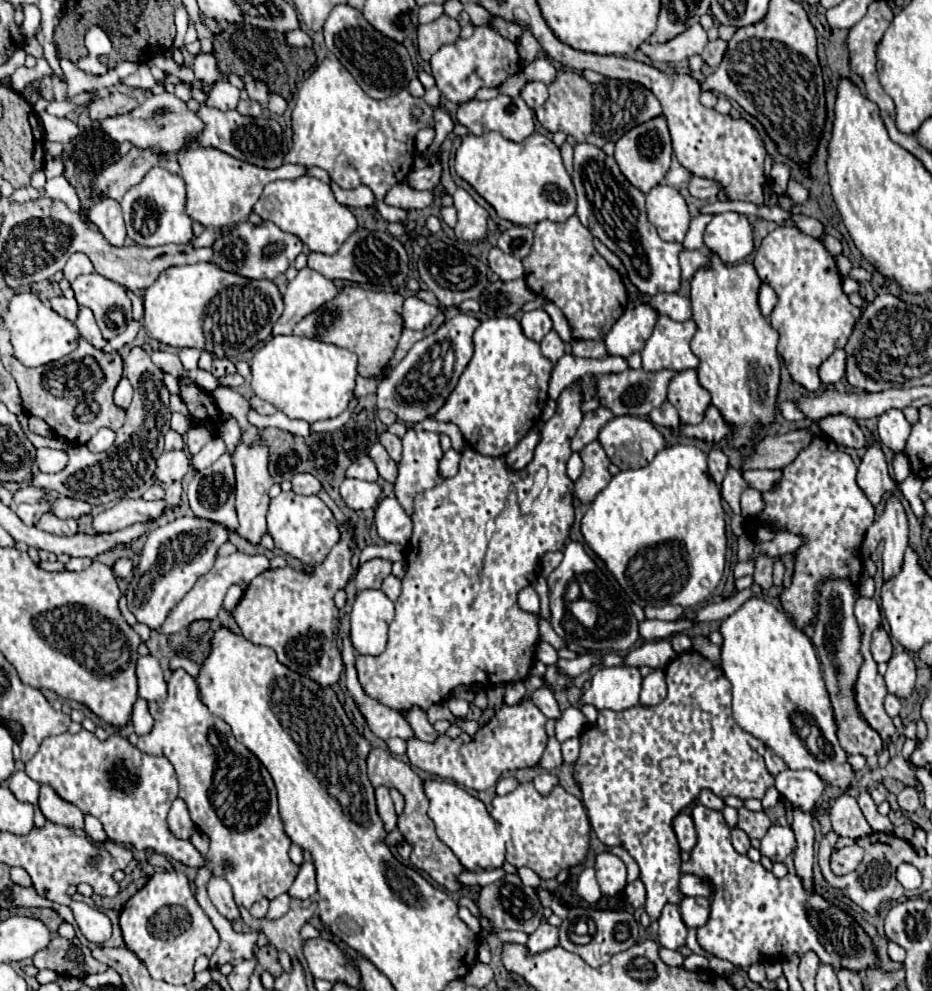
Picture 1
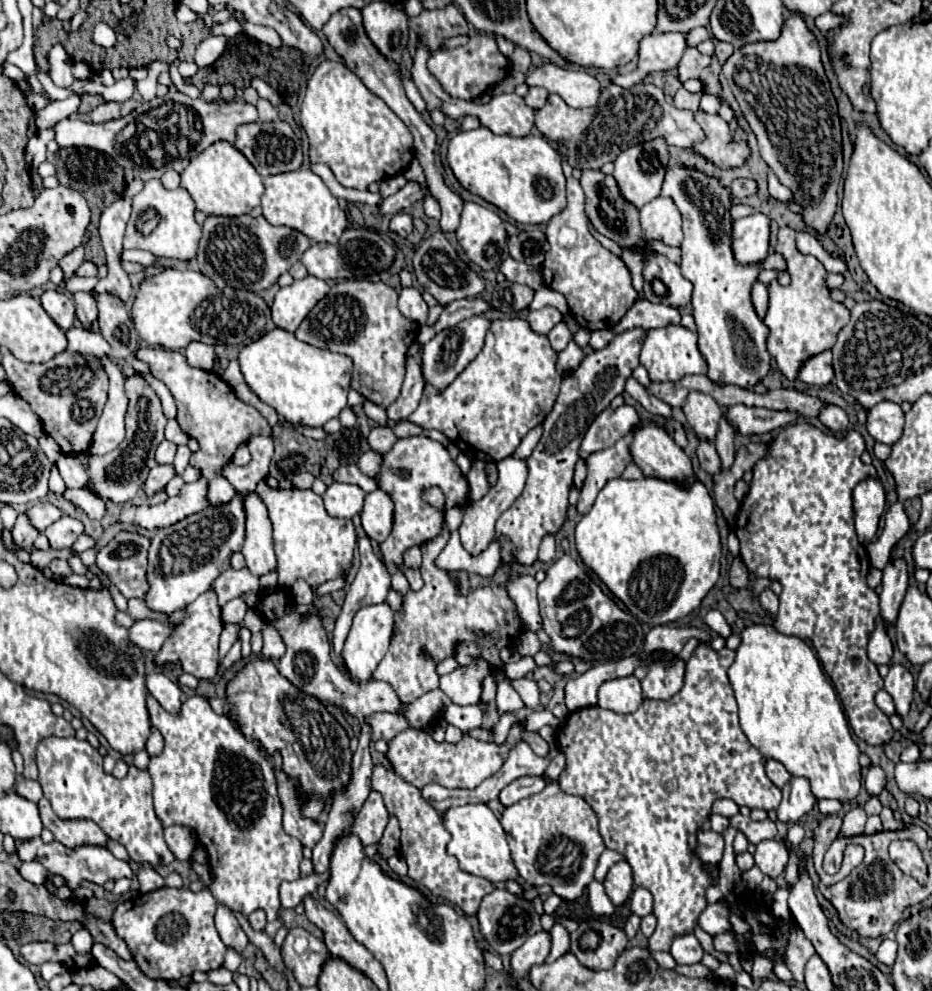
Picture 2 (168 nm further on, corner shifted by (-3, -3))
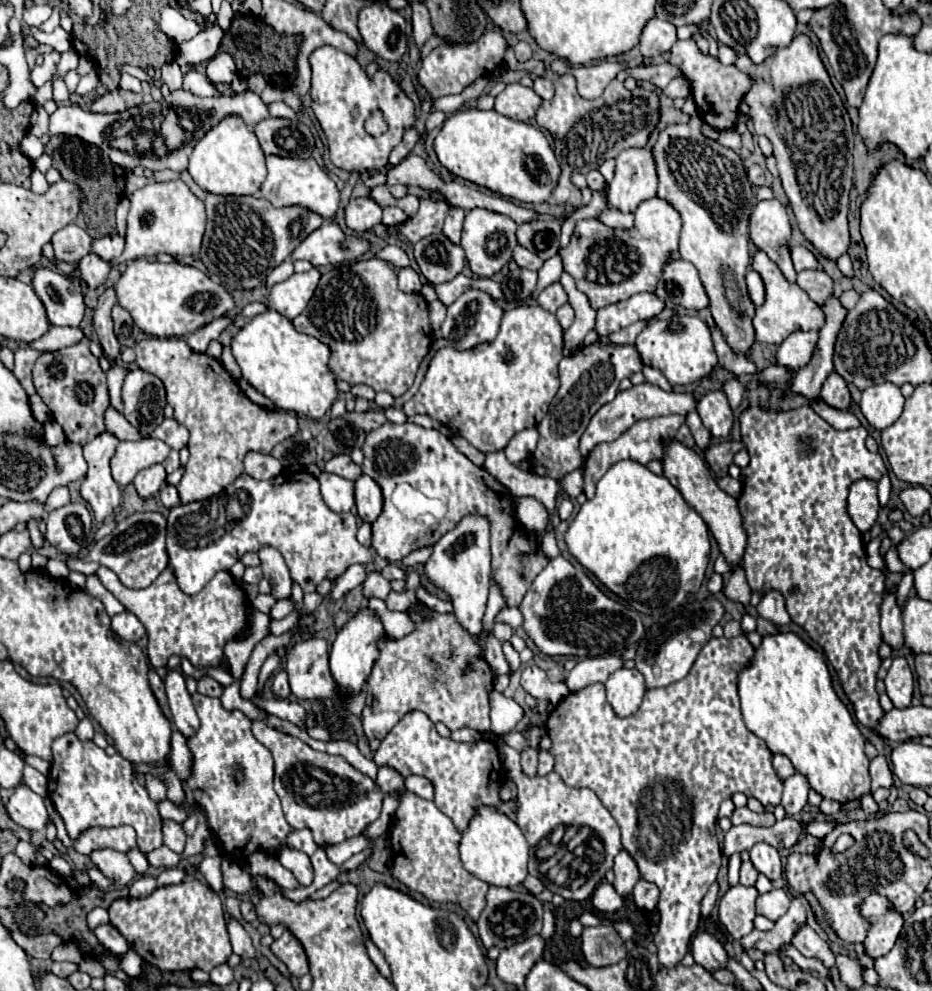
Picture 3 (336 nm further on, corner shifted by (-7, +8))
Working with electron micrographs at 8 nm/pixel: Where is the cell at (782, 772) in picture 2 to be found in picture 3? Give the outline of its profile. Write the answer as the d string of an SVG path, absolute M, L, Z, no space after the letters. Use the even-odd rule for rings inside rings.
M775 754L775 758L773 758L773 768L775 768L775 772L777 772L777 776L779 776L781 780L787 780L791 774L795 774L795 768L793 768L791 760L789 760L787 756L783 756L783 754Z

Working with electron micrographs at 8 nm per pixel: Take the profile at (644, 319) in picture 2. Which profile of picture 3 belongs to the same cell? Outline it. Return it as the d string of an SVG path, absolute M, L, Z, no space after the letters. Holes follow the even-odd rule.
M635 294L629 300L615 302L615 306L605 306L603 310L597 310L593 330L599 336L607 338L609 334L613 334L633 322L659 314L663 308L665 308L665 304L655 294Z

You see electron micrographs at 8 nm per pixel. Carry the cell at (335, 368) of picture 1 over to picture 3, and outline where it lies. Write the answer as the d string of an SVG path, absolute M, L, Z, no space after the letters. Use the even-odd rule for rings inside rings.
M275 310L257 314L251 322L247 322L233 336L231 352L241 368L243 378L257 392L271 398L281 410L305 414L307 418L319 420L325 416L339 394L335 376L327 368L329 348L317 338L297 332L291 320L283 318Z

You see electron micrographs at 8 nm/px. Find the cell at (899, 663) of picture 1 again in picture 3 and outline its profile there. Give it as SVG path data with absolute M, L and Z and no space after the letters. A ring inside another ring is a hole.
M901 656L893 658L893 666L889 668L889 672L885 676L885 688L887 688L887 696L891 698L895 708L911 706L913 674L911 674L905 658L901 658Z

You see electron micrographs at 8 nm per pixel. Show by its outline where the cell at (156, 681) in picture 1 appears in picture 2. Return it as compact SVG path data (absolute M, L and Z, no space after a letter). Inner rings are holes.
M153 671L147 675L147 691L159 701L159 705L169 711L169 713L177 713L181 707L181 689L177 687L177 683L173 683L163 671Z

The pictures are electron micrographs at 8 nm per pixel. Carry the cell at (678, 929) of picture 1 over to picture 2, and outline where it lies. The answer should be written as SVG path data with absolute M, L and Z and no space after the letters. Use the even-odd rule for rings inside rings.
M685 933L683 937L675 937L675 941L671 943L671 951L673 959L677 963L685 963L685 965L693 965L701 961L703 949L699 945L699 941L695 939L693 933Z

